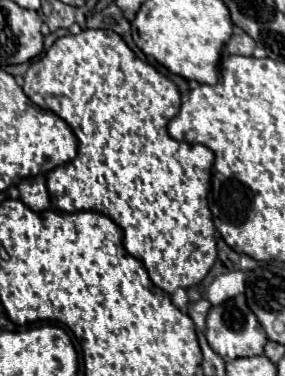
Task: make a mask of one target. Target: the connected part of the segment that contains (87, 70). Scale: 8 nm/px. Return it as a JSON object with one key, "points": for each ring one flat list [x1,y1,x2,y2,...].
{"points":[[84,29,78,35,66,35,66,37,56,39,56,43,44,55,40,55,36,61,32,61,28,71,26,71,26,75,24,75,22,89,24,89,26,97,32,103,36,103,38,107,42,107,46,111,56,113,58,117,62,117,70,125,70,129,74,131,74,135,78,139,78,155,70,163,70,169,74,169,74,171,58,171,58,169,54,169,54,171,50,171,46,175,46,179,48,179,48,193,52,195,52,207,60,209,60,211,66,211,66,213,90,209,90,211,100,211,100,213,108,215,122,229,126,251,132,257,136,257,138,261,144,263,152,283,156,287,160,287,162,291,172,295,180,287,188,289,188,287,198,285,206,277,206,273,212,269,212,265,216,261,214,221,212,221,212,213,210,213,210,209,206,205,206,195,208,195,208,187,210,187,210,165,214,163,214,153,210,153,210,149,204,147,204,145,190,145,190,143,184,143,184,141,176,141,176,139,172,139,168,135,168,119,172,119,172,115,176,115,180,111,178,87,168,77,158,73,152,65,140,61,132,53,132,49,122,41,122,37,116,35,114,31,112,31,112,35,108,35,102,29]]}

